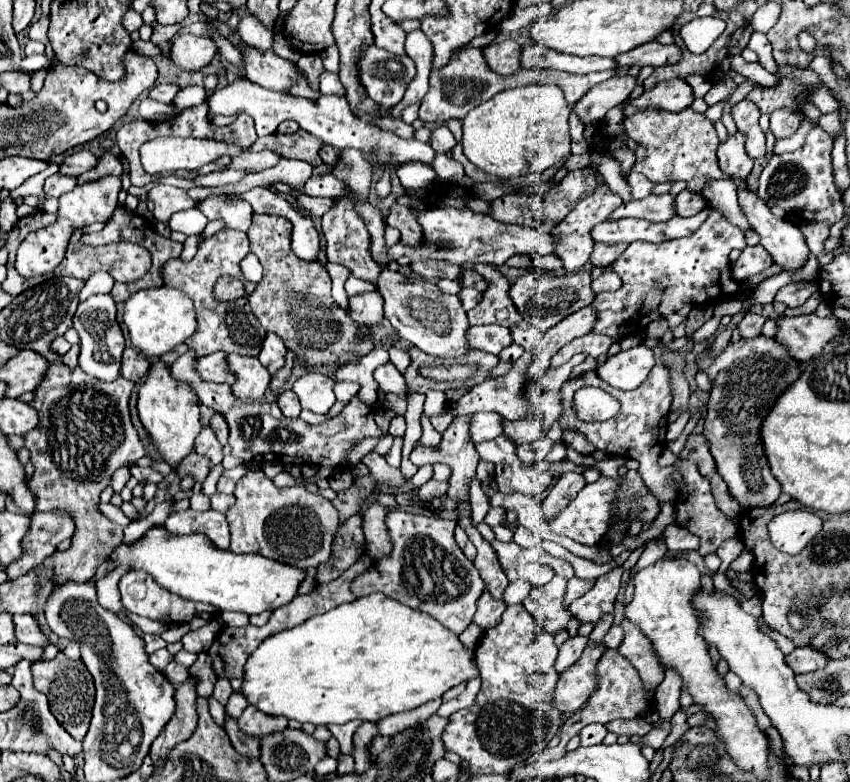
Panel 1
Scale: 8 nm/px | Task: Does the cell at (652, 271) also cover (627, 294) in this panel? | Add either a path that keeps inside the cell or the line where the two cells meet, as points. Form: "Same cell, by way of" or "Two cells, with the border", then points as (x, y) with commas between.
Same cell, by way of (645, 288)

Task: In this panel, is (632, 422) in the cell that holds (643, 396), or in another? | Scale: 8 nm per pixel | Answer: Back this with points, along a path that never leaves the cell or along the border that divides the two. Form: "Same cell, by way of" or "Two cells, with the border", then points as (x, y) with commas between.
Same cell, by way of (642, 413)

